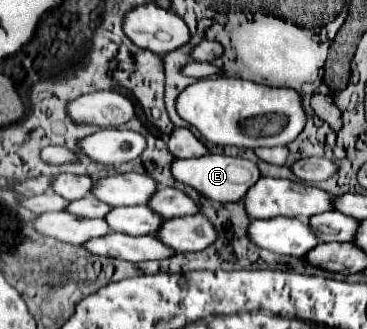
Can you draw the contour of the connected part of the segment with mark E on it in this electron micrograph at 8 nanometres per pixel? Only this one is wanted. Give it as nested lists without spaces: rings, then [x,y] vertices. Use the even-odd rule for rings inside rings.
[[[205,154],[197,158],[175,158],[171,162],[171,174],[177,182],[187,184],[195,188],[199,194],[217,200],[217,202],[237,202],[241,196],[245,196],[247,188],[251,188],[259,180],[259,168],[257,164],[245,160],[245,158],[233,158],[233,156],[223,156],[223,154]]]

